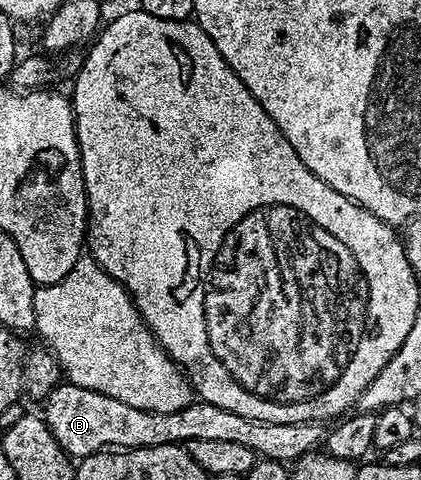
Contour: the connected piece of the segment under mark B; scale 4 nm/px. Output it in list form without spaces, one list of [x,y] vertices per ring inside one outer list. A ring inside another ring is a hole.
[[[62,382],[45,397],[42,415],[48,429],[65,453],[73,458],[92,456],[107,448],[153,448],[158,445],[186,444],[194,438],[219,439],[241,443],[259,457],[289,463],[292,456],[292,432],[290,423],[268,423],[248,419],[233,411],[223,410],[201,400],[194,400],[180,411],[156,412],[138,410],[109,395],[86,390],[77,384]]]

